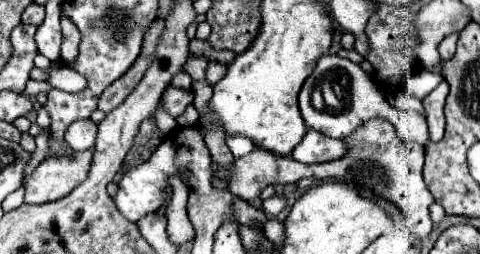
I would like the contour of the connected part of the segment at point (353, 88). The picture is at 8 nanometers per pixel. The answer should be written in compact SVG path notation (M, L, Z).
M322 55L318 59L314 73L304 81L300 91L300 111L308 127L332 139L344 139L368 119L382 117L396 127L400 139L412 139L418 145L428 145L426 119L418 113L406 113L390 107L382 95L380 83L360 65L338 55Z

